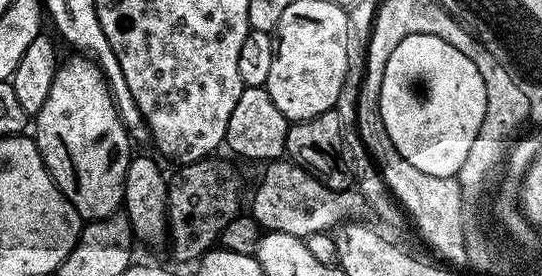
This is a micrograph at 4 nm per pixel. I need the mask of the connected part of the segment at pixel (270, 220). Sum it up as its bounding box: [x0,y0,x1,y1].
[250,159,369,239]

